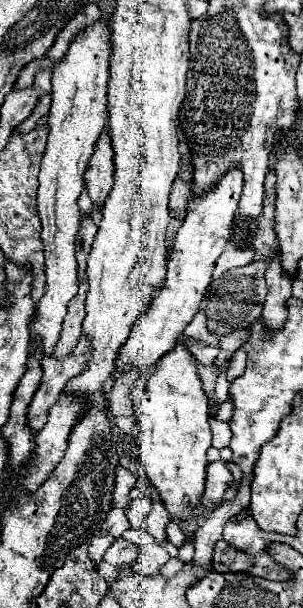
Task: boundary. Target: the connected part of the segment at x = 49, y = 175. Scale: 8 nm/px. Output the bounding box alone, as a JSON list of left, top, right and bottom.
[37,20,111,354]

